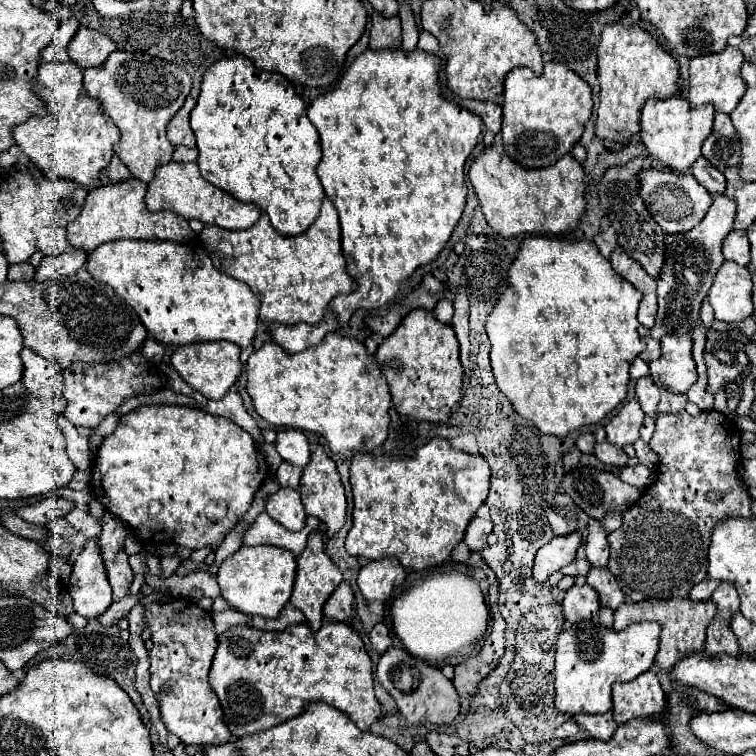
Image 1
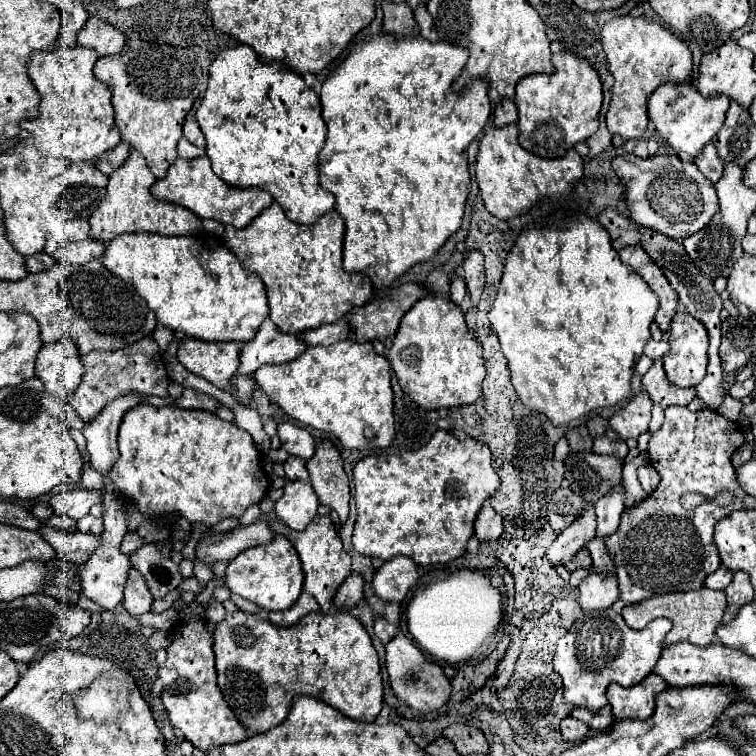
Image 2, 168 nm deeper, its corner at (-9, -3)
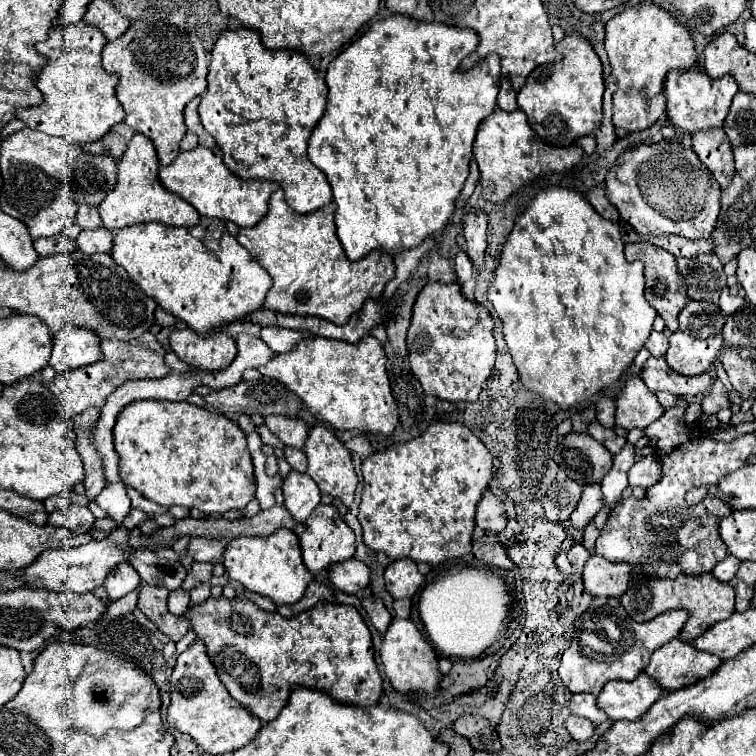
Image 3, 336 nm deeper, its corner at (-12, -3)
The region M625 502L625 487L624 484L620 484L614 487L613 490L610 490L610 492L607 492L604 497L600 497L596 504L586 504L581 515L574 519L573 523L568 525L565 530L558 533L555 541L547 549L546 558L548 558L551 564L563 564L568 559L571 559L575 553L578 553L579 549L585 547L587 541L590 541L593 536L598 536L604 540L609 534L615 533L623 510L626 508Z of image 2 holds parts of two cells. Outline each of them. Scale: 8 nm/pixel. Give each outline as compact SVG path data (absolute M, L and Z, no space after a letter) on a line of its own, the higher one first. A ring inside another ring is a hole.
M624 484L617 485L595 504L596 536L605 539L617 531L621 515L625 510L626 491Z
M586 504L581 515L558 533L547 549L546 558L551 564L563 564L578 553L579 549L585 547L593 536L596 536L595 504Z

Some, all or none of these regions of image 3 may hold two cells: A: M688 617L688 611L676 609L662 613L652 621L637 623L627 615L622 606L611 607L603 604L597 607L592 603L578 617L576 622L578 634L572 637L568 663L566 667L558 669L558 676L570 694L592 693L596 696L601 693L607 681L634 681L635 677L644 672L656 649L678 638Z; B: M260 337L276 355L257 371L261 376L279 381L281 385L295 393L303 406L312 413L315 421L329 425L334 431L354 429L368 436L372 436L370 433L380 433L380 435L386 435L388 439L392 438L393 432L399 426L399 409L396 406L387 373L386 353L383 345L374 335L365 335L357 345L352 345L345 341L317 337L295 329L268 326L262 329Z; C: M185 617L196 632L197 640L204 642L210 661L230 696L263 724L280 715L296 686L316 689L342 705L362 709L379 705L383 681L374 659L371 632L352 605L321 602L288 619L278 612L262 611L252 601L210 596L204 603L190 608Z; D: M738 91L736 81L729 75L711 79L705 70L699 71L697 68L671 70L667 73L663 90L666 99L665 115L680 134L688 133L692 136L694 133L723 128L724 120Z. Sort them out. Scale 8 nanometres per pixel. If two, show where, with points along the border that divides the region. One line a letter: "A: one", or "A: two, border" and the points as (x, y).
A: one
B: two, border (315, 336), (310, 339), (301, 340), (287, 352), (276, 354)
C: one
D: one

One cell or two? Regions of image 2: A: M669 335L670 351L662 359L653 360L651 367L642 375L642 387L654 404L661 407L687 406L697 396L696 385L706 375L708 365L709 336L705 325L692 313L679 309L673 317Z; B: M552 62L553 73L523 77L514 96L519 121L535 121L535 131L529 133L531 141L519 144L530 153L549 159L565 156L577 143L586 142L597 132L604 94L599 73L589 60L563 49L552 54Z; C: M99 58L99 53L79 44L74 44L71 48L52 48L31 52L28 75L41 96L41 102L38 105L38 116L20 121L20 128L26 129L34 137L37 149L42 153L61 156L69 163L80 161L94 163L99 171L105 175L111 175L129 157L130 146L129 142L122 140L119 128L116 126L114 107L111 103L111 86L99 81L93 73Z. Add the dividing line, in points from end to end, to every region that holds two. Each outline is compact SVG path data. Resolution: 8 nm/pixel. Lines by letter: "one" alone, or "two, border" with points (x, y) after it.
A: two, border (662, 359), (663, 370), (670, 381), (678, 386), (695, 387)
B: one
C: two, border (122, 140), (103, 153), (94, 163)

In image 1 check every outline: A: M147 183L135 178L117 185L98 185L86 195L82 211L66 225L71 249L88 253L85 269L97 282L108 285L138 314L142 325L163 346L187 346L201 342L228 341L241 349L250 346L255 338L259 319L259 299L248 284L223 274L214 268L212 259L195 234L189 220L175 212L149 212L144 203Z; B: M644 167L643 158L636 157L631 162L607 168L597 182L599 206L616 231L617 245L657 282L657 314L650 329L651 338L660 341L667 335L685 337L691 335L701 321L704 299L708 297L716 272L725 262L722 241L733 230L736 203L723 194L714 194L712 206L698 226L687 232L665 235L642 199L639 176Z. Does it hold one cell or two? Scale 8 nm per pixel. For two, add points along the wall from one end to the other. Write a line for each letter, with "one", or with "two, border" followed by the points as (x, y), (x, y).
A: two, border (196, 243), (179, 243), (168, 239), (147, 240), (123, 237), (102, 243), (88, 253)
B: two, border (665, 235), (663, 237), (662, 264), (656, 278)

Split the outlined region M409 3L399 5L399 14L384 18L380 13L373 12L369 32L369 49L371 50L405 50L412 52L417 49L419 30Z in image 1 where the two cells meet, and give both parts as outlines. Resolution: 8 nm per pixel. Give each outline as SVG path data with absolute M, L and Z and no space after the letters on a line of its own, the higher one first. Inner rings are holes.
M409 3L399 5L398 17L401 18L401 37L402 43L400 49L405 52L412 52L417 49L419 41L419 30L416 27L415 18Z
M373 12L369 32L369 49L371 50L398 50L402 43L401 18L391 16L384 18L380 13Z

